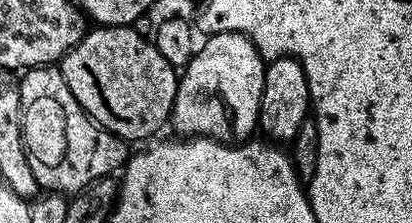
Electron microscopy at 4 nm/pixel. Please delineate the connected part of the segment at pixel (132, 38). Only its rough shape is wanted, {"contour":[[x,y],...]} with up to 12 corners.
{"contour":[[135,27],[85,31],[58,67],[125,142],[169,123],[177,69]]}

